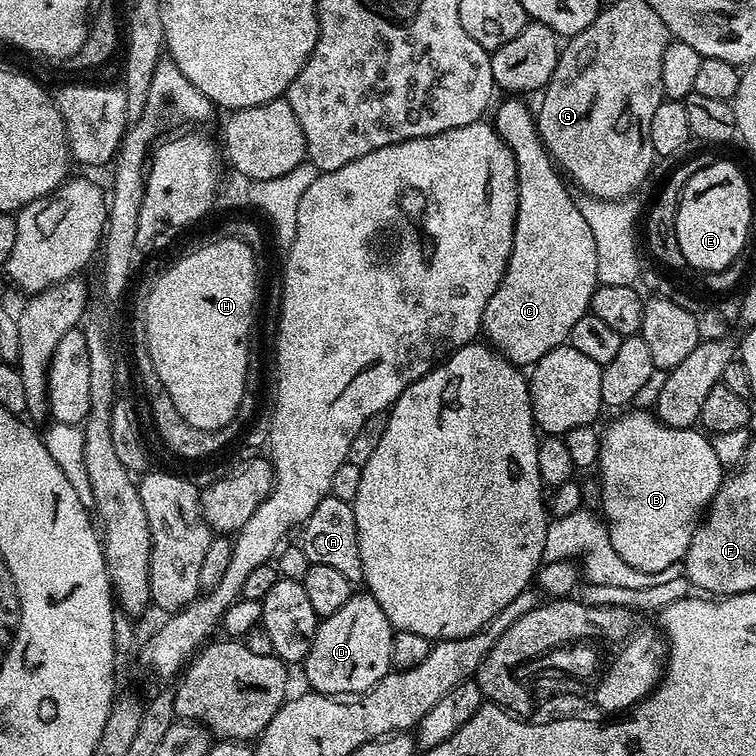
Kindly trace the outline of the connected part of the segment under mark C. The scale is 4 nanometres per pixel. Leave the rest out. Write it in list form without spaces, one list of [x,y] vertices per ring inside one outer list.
[[[504,99],[508,100],[495,105],[494,127],[496,133],[504,139],[504,145],[512,152],[516,163],[516,189],[520,201],[516,207],[514,242],[504,271],[504,281],[498,290],[494,290],[494,298],[486,302],[482,332],[485,337],[488,335],[487,343],[510,363],[531,366],[550,354],[550,350],[565,343],[570,330],[574,330],[574,322],[589,315],[592,296],[598,287],[598,250],[594,246],[594,234],[590,234],[590,225],[586,223],[586,218],[582,218],[582,210],[576,205],[576,196],[568,193],[569,185],[565,177],[558,171],[552,157],[546,154],[540,132],[536,129],[533,109],[528,109],[520,101],[523,99]]]

